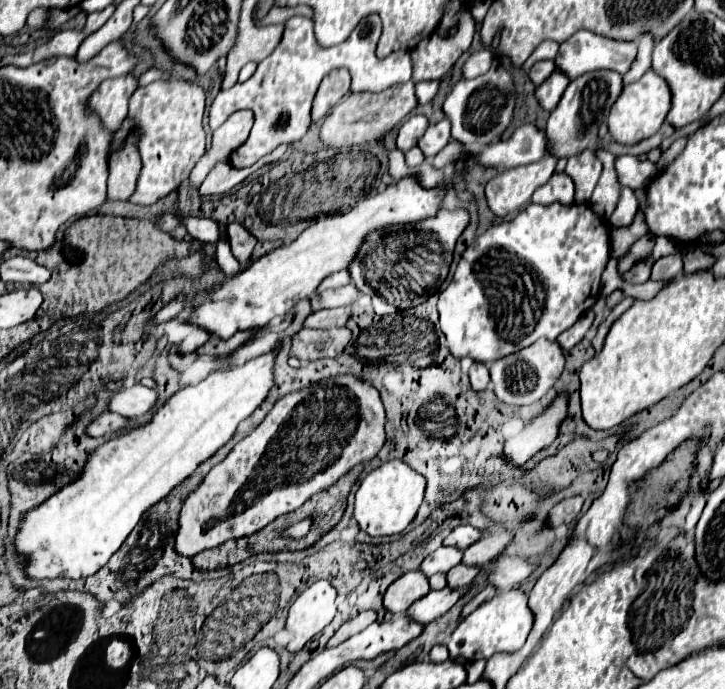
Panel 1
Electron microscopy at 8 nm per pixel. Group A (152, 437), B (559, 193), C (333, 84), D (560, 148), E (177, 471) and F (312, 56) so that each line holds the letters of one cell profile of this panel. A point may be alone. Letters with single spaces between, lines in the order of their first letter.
A E
B
C
D
F

